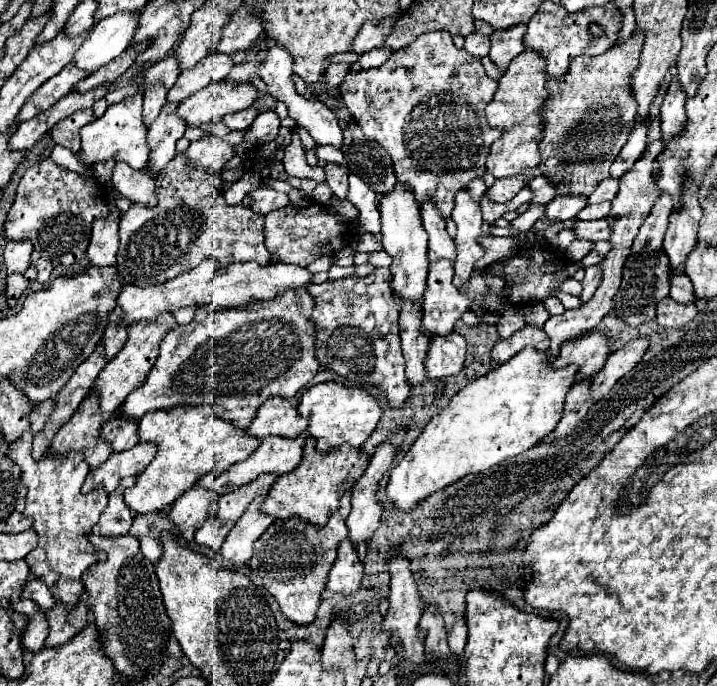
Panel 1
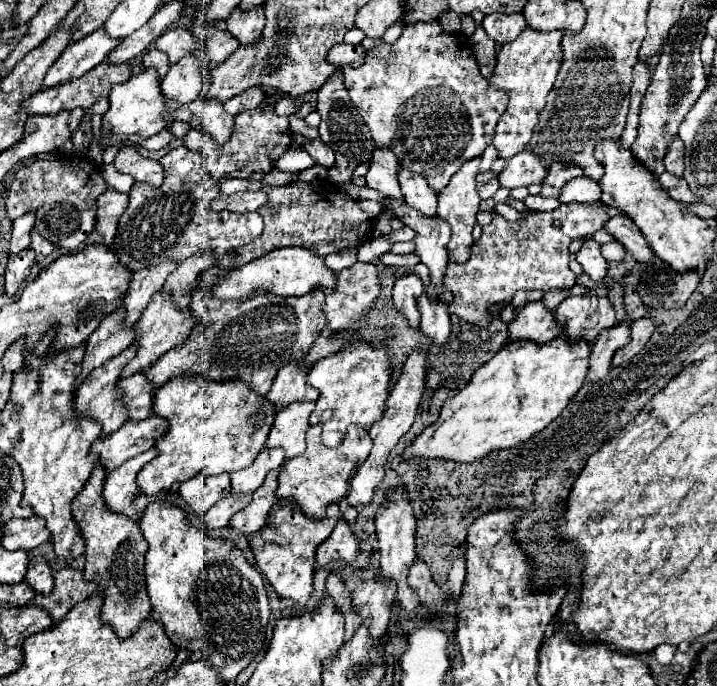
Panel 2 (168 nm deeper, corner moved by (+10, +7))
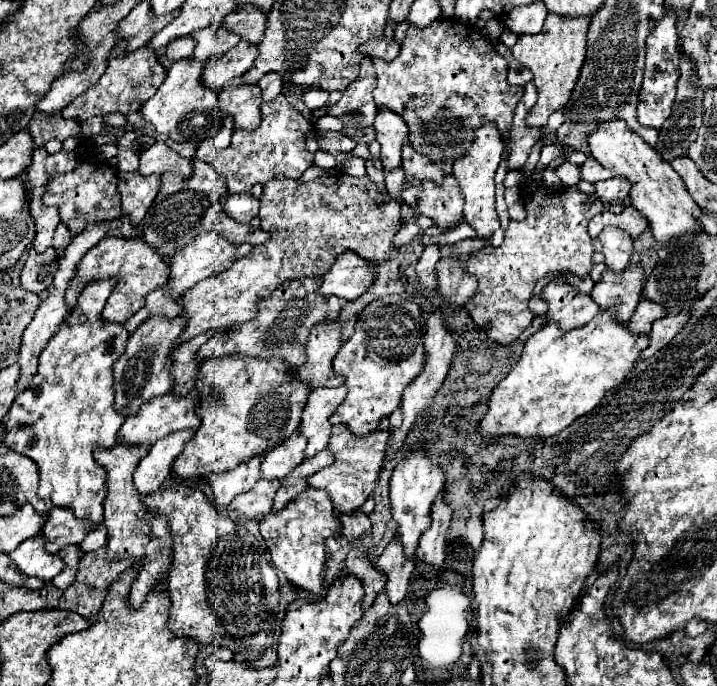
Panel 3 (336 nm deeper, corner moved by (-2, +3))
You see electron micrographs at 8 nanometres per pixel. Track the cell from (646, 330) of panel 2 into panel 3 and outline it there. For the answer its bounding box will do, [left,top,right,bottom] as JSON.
[640,311,688,359]

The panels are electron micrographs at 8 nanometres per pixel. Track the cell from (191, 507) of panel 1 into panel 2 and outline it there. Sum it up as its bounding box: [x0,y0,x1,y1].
[180,473,232,515]

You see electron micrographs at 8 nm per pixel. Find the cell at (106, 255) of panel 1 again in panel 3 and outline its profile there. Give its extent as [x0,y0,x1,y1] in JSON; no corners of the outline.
[118,171,160,225]

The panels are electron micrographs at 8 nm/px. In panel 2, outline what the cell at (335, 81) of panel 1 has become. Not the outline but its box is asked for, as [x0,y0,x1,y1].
[328,43,366,67]

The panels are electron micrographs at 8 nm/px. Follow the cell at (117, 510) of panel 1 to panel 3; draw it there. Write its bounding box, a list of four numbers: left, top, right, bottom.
[134,429,194,495]

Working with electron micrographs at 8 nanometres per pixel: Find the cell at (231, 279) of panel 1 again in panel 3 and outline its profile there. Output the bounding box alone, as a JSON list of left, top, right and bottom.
[316,251,374,301]

